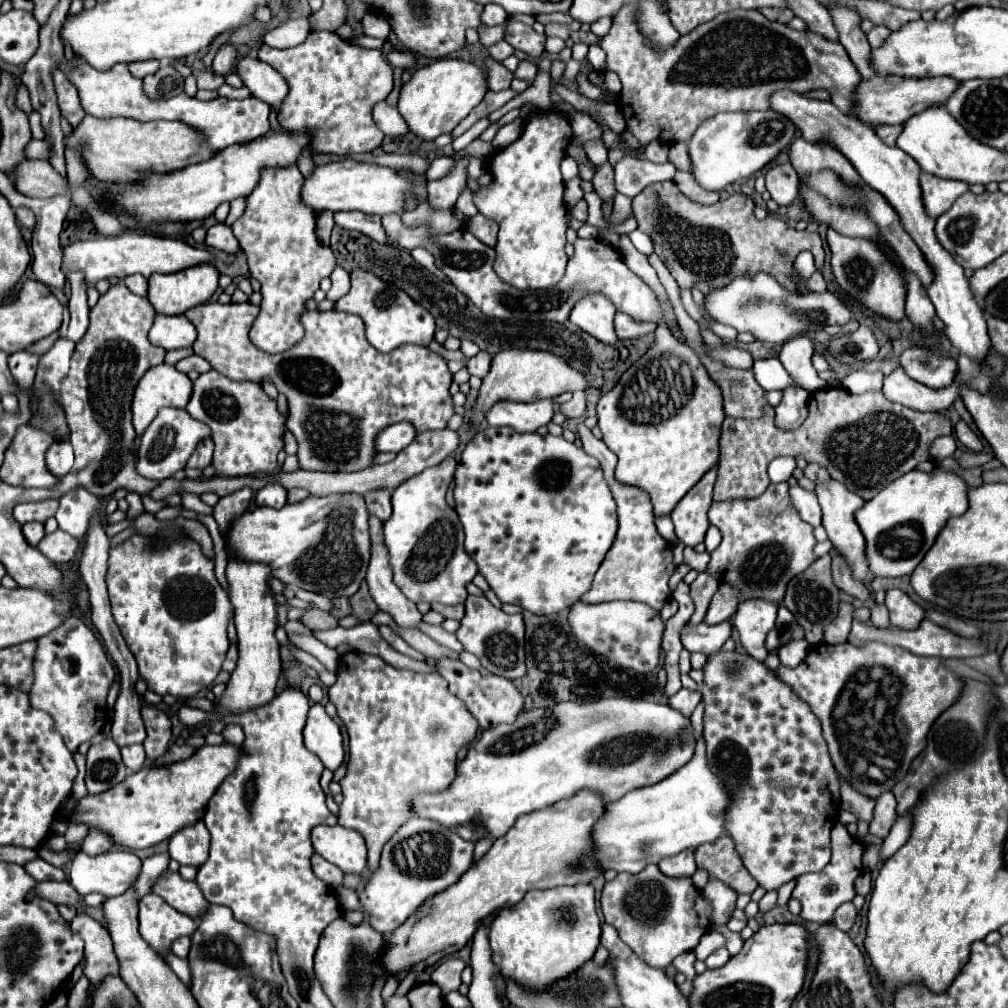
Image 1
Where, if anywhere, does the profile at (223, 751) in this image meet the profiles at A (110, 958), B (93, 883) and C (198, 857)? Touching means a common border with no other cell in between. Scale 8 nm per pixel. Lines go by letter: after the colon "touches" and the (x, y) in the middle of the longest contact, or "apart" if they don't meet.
A: apart
B: touches (124, 848)
C: touches (185, 826)

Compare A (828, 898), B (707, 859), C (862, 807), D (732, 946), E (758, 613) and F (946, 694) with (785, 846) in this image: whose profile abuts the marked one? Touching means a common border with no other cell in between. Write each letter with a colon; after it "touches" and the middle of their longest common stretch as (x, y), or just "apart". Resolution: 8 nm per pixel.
A: touches (830, 856)
B: touches (741, 859)
C: touches (840, 794)
D: apart
E: touches (755, 657)
F: touches (818, 720)

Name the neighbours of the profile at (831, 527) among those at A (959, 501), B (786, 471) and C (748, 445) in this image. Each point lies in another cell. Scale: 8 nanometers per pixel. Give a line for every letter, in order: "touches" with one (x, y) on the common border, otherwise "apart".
A: touches (865, 539)
B: apart
C: touches (849, 489)

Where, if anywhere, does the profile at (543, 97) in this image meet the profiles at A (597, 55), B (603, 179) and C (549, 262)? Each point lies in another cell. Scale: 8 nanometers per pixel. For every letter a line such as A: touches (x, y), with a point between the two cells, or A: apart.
A: apart
B: apart
C: touches (545, 110)

